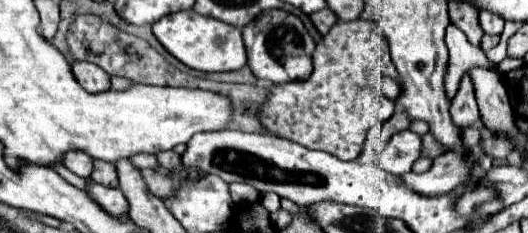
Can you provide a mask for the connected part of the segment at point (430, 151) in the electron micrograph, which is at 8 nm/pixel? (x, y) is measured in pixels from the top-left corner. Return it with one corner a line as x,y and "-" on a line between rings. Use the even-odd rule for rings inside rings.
424,134
422,136
422,152
420,152
424,158
436,158
440,156
440,150
436,150
436,144
432,142
432,136
430,134

